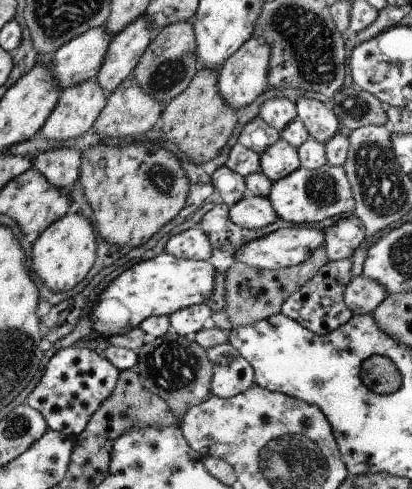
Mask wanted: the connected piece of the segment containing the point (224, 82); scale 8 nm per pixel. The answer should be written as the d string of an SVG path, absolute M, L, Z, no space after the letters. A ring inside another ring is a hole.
M250 36L218 69L216 87L222 101L238 112L248 103L252 103L252 99L266 89L268 83L266 63L268 63L268 45L264 45L264 41L260 41L258 37Z

